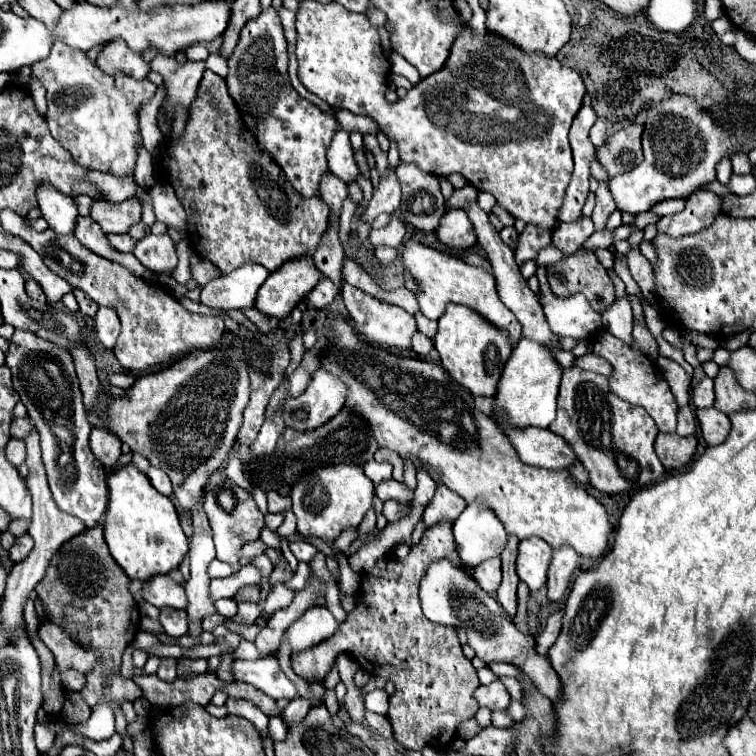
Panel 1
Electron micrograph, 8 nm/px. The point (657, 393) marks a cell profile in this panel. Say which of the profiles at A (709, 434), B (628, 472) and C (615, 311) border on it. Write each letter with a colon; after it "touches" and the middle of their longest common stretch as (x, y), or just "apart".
A: apart
B: touches (633, 404)
C: touches (617, 337)

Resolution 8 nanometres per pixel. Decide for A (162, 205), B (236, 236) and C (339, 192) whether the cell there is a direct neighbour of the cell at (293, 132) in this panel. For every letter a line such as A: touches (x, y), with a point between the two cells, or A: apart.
A: apart
B: touches (259, 147)
C: touches (320, 182)

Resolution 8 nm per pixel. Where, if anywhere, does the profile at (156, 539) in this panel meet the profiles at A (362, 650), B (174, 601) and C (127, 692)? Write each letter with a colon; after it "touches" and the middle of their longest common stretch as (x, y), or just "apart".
A: apart
B: touches (155, 574)
C: touches (112, 556)

